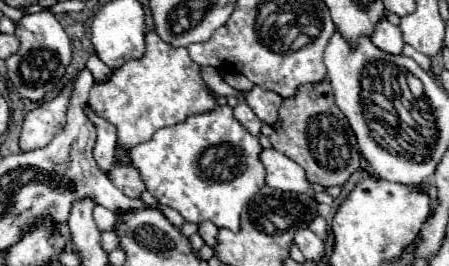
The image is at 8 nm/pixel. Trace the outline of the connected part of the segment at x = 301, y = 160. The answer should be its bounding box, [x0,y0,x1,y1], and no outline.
[270,80,360,188]

